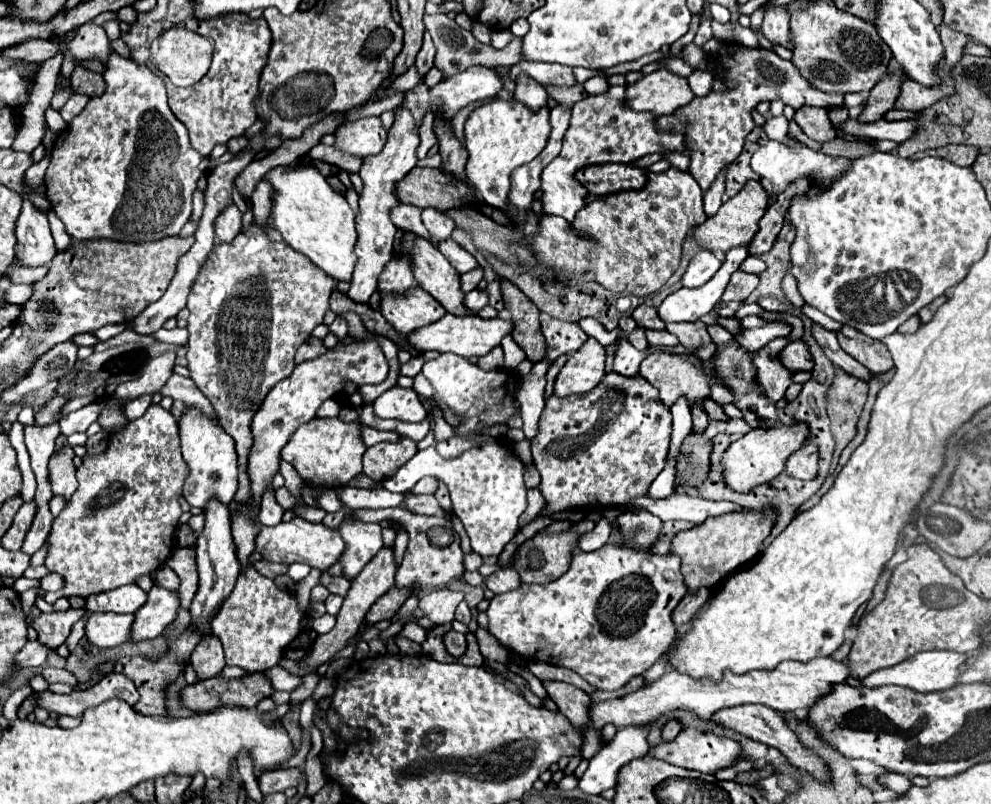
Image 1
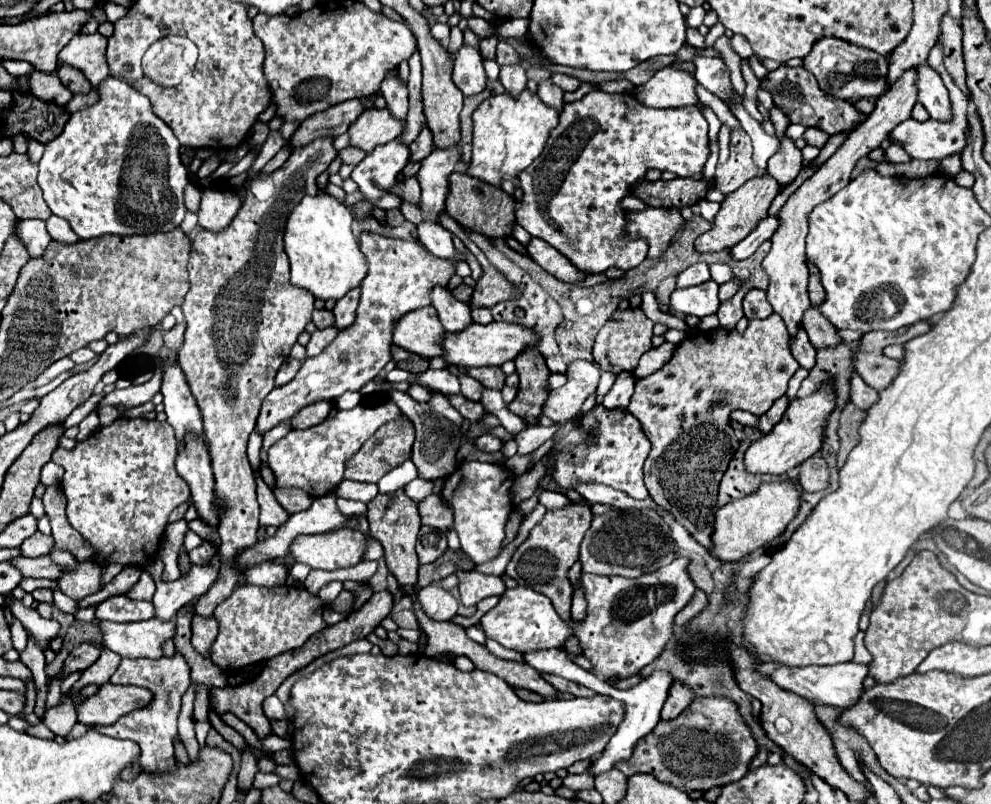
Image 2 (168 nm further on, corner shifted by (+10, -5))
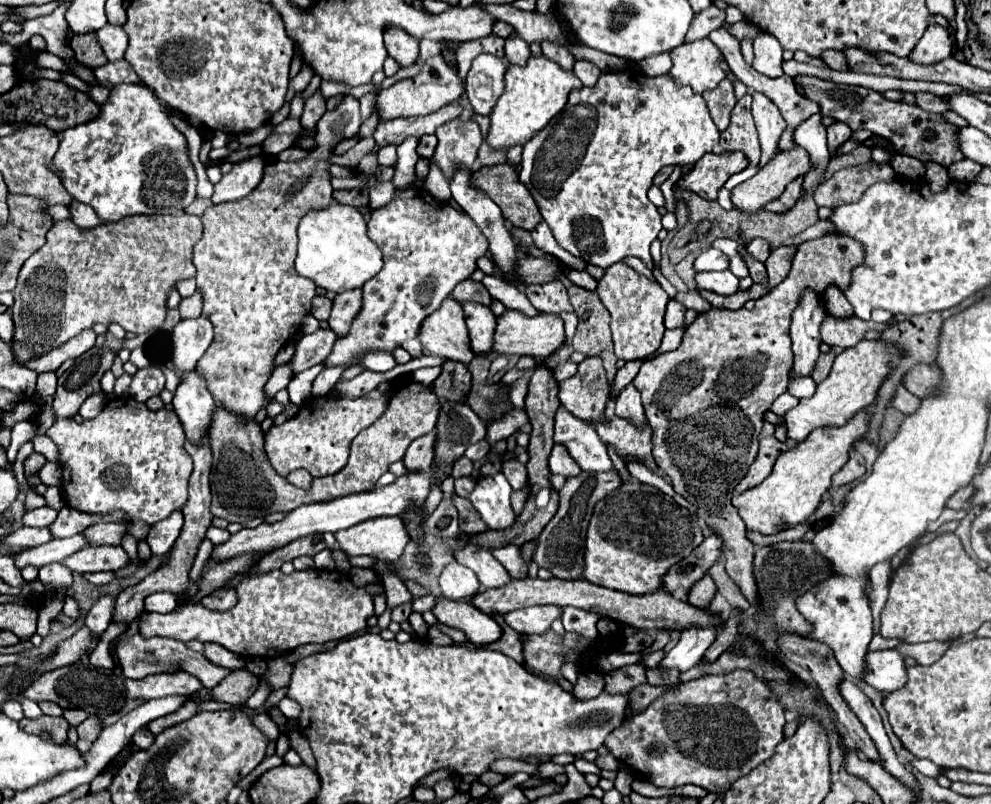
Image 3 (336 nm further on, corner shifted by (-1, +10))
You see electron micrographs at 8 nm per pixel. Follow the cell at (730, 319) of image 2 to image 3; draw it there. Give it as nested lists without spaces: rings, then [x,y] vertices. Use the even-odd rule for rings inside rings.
[[[760,237],[748,241],[748,243],[746,243],[746,249],[748,249],[748,253],[750,253],[752,257],[756,257],[756,259],[762,261],[762,263],[764,263],[764,261],[768,259],[768,255],[770,255],[770,245],[768,245],[768,241],[764,241],[764,239],[760,239]]]

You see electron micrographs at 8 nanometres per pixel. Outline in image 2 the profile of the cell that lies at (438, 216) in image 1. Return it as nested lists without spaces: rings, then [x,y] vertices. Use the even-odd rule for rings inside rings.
[[[459,148],[453,150],[437,150],[421,162],[421,170],[417,172],[417,180],[421,184],[421,202],[417,208],[423,214],[425,222],[439,224],[439,214],[445,208],[447,196],[447,178],[453,172],[455,162],[461,158]]]

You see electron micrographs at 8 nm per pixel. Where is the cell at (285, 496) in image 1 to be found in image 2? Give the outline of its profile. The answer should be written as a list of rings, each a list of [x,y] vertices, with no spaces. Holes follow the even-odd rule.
[[[277,488],[277,490],[273,490],[273,494],[275,494],[275,500],[291,514],[301,512],[301,510],[309,508],[309,504],[313,504],[313,498],[297,488]]]

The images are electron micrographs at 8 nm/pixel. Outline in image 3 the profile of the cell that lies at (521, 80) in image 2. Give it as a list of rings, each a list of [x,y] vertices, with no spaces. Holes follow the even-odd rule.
[[[508,37],[504,43],[504,53],[512,65],[524,65],[530,57],[530,47],[522,37]]]

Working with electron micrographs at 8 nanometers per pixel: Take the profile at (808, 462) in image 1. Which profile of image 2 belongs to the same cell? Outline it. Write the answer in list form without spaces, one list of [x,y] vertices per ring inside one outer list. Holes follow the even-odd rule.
[[[813,454],[805,462],[797,466],[797,476],[795,482],[807,490],[807,492],[817,492],[823,490],[829,484],[829,470],[825,460],[819,454]]]

